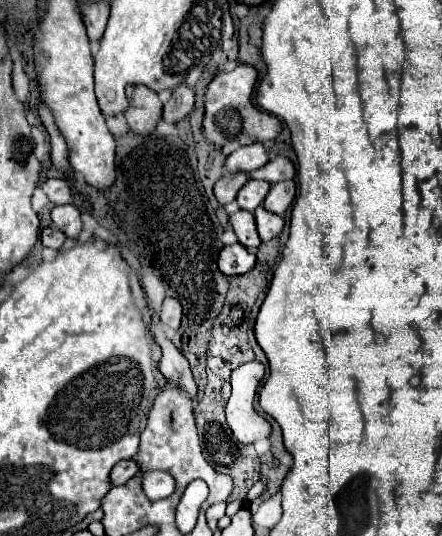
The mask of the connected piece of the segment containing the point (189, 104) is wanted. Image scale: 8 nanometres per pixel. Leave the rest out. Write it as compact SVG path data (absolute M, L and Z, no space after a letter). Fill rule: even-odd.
M180 84L178 88L172 90L172 98L168 104L164 104L164 118L170 122L182 120L188 112L194 108L194 90L188 84Z

